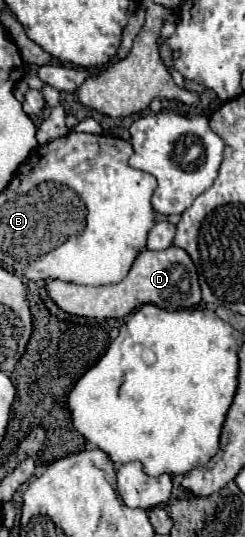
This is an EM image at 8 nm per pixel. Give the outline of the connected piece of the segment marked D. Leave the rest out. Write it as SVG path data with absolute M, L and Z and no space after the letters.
M169 246L161 252L143 248L135 258L129 274L117 284L77 286L61 280L47 280L47 292L63 312L85 318L121 318L143 304L157 304L159 308L167 310L183 310L201 302L197 270L189 254L177 246Z

